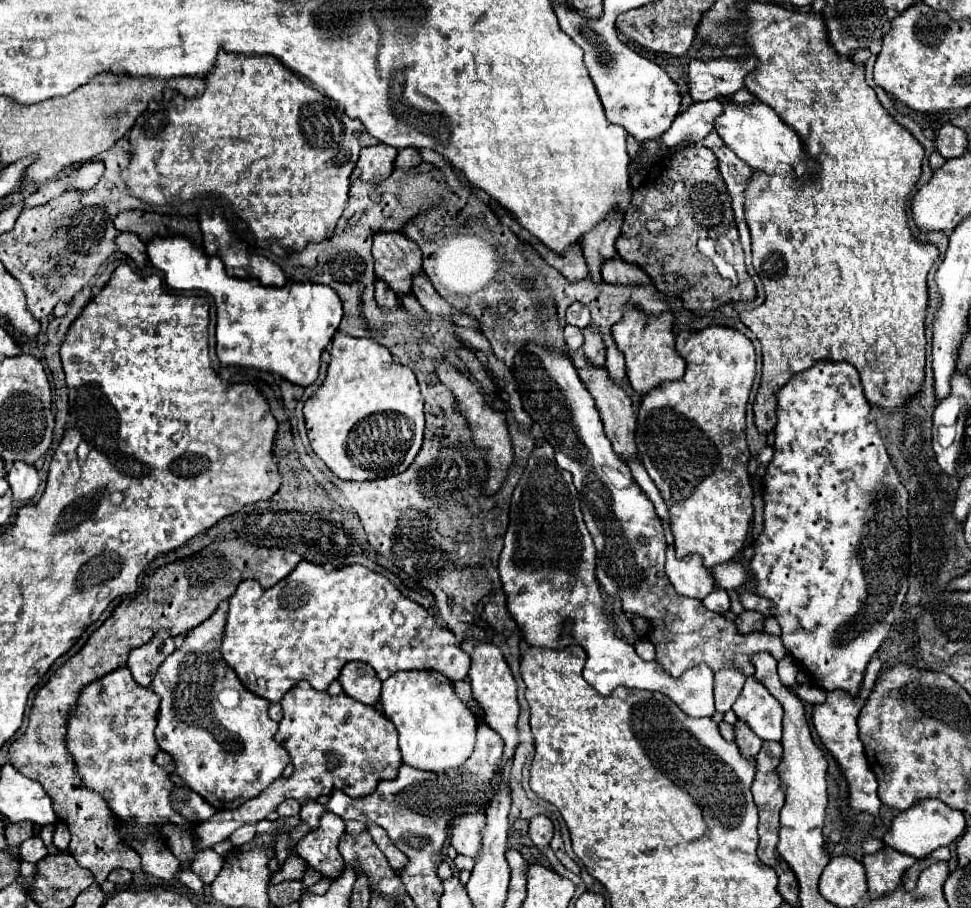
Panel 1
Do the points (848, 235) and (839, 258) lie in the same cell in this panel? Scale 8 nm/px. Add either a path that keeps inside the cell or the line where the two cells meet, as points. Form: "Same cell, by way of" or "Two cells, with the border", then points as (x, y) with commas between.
Same cell, by way of (830, 242)

